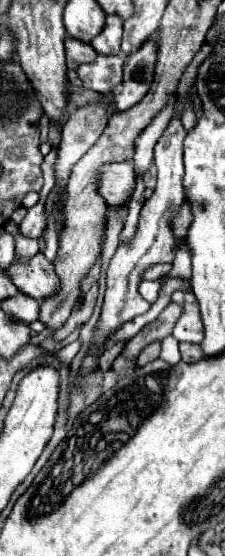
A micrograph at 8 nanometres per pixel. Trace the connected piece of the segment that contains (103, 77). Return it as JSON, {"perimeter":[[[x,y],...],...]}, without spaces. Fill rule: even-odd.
{"perimeter":[[[97,55],[95,63],[85,63],[77,69],[81,85],[97,93],[111,93],[121,83],[123,59],[119,55]]]}

